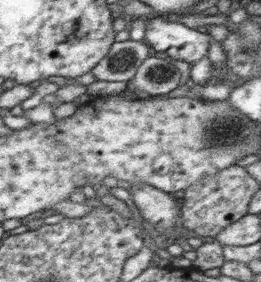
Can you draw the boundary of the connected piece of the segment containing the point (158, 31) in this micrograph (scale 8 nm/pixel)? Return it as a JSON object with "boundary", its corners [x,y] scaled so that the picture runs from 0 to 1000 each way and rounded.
{"boundary":[[[605,57],[575,60],[552,149],[586,188],[640,188],[663,216],[751,227],[797,199],[805,131],[797,117],[766,117],[759,103],[720,99],[686,78],[644,78]]]}

